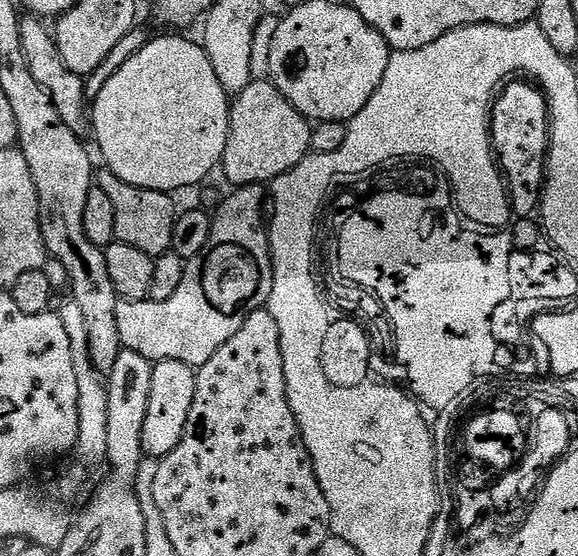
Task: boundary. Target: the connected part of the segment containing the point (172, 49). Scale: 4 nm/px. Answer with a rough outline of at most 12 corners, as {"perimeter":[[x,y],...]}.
{"perimeter":[[149,39],[90,104],[107,171],[176,194],[221,167],[203,43]]}

